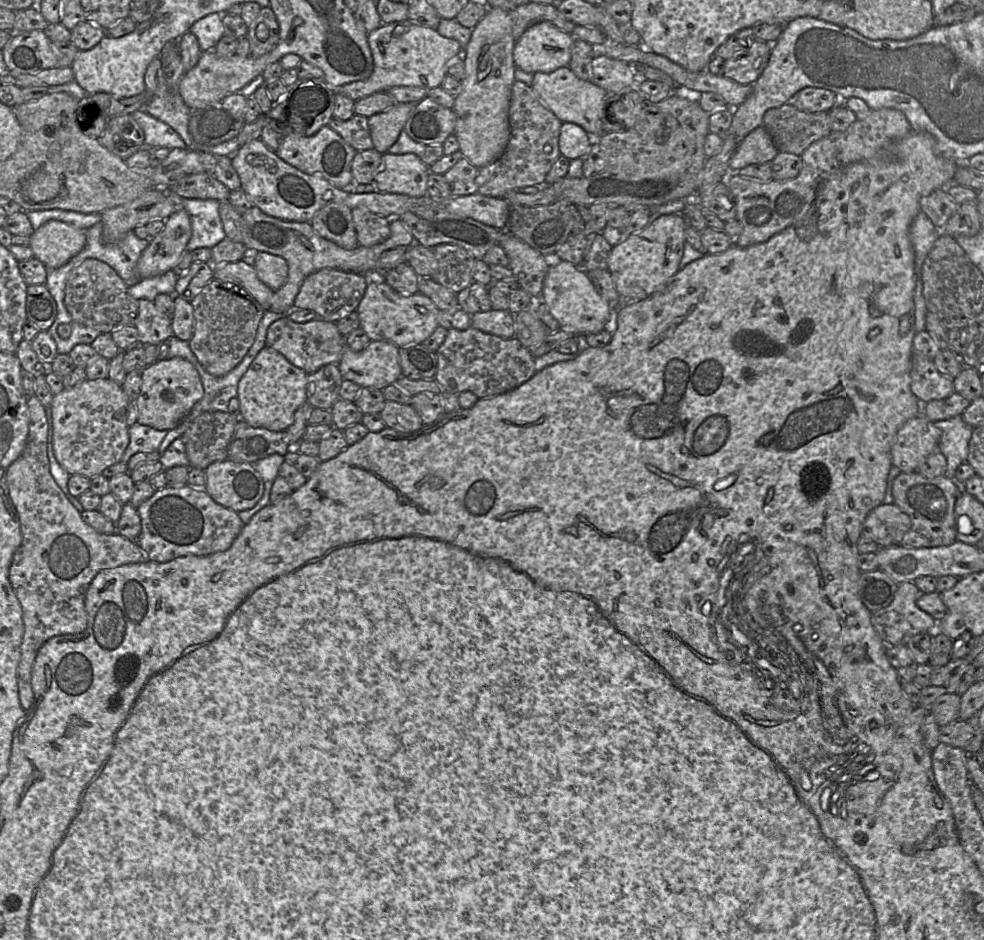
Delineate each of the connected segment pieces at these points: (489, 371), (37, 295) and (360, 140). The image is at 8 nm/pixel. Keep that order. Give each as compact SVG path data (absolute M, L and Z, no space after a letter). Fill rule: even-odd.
M472 326L465 330L448 329L436 354L438 368L435 379L442 391L456 394L470 391L479 399L510 391L529 380L536 372L534 357L517 338L502 338Z
M45 284L28 285L26 297L27 321L33 323L39 331L47 331L57 316L56 301Z
M355 114L348 120L338 120L333 117L329 126L356 151L374 148L368 118L363 115Z

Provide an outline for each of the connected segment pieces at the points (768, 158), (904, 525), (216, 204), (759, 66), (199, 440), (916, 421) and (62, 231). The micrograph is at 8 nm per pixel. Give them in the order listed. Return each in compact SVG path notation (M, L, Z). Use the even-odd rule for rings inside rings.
M763 126L752 130L738 145L729 161L729 172L751 164L770 163L779 151Z
M880 504L866 517L861 535L880 547L900 545L902 538L911 528L909 517L898 506Z
M178 199L191 219L192 235L187 251L212 248L226 238L220 216L220 201L215 199Z
M752 41L724 61L721 75L739 84L753 85L767 66L771 49L771 43Z
M202 412L181 436L190 468L205 470L210 464L228 459L228 446L239 418L229 412Z
M924 416L909 419L897 432L891 463L902 473L916 472L926 458L939 450L940 431Z
M50 220L34 231L29 246L46 268L60 268L85 247L86 232L87 229Z

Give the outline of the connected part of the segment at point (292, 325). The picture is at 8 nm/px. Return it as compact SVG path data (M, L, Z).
M283 317L269 326L266 346L280 352L290 363L309 375L327 364L338 365L346 347L346 342L335 322L312 320L297 323L288 317Z

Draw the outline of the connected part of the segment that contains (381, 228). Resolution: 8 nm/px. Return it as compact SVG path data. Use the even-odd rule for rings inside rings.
M365 207L352 209L353 223L360 246L380 244L390 236L390 220L375 214Z

